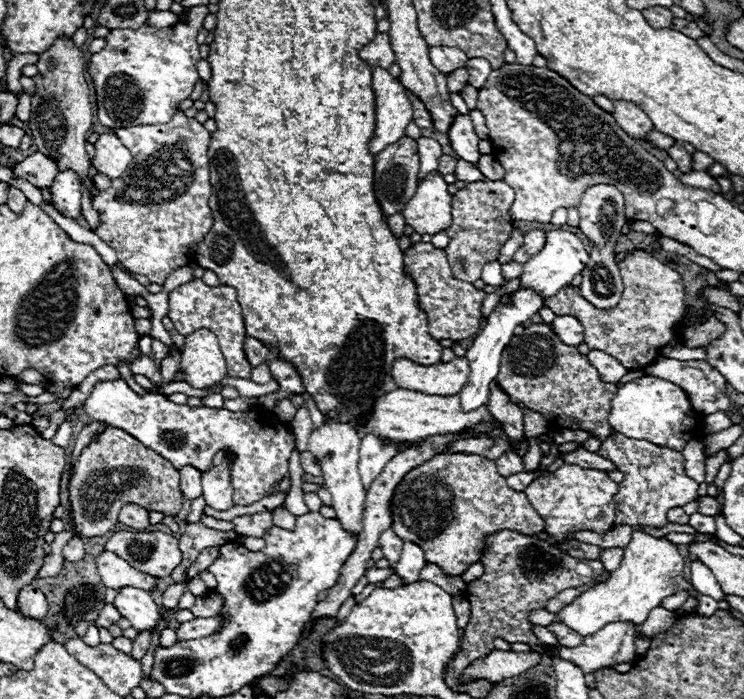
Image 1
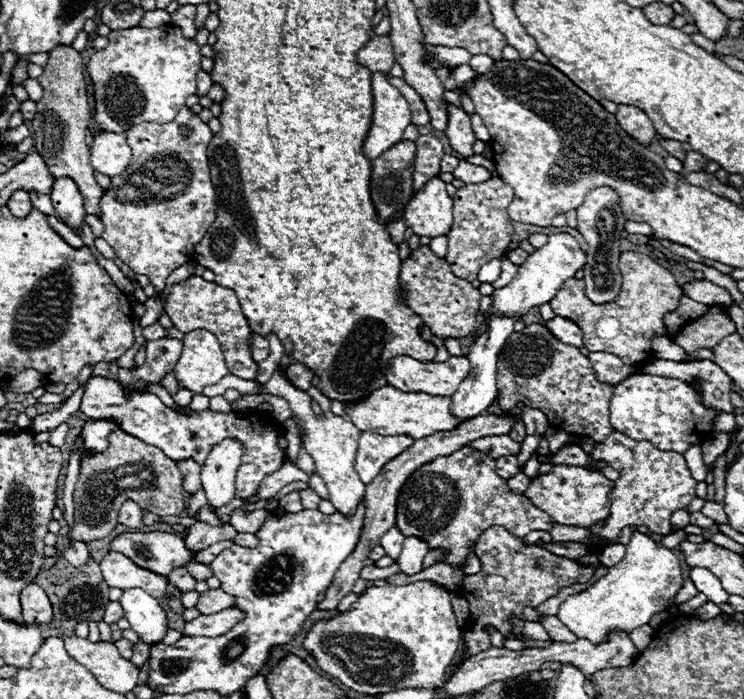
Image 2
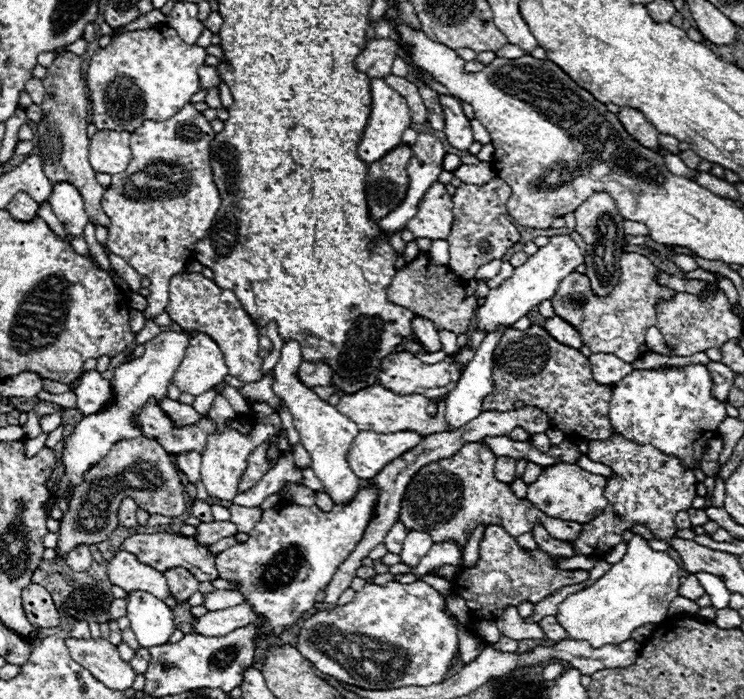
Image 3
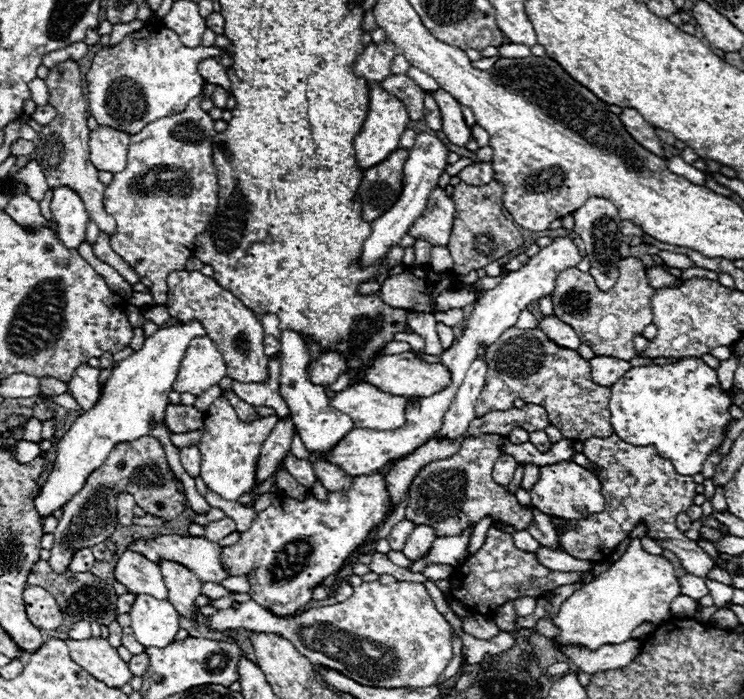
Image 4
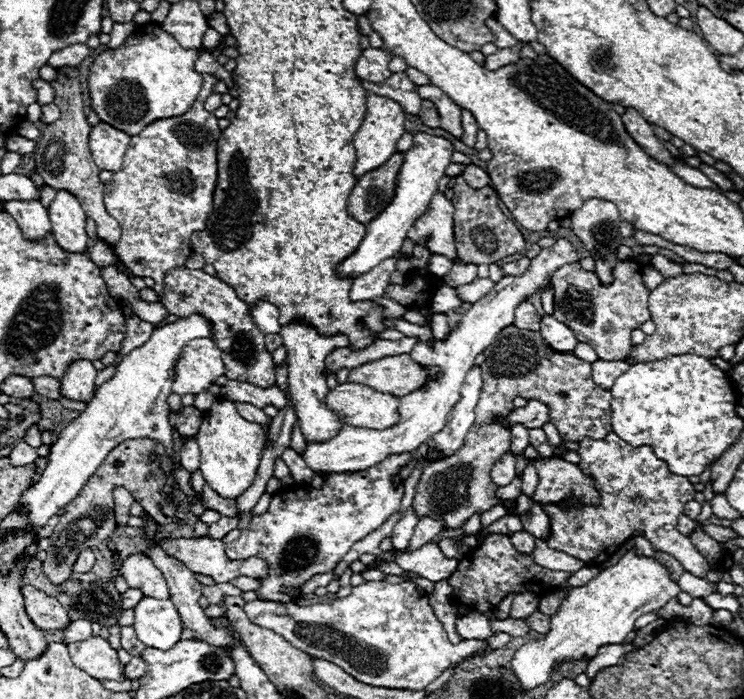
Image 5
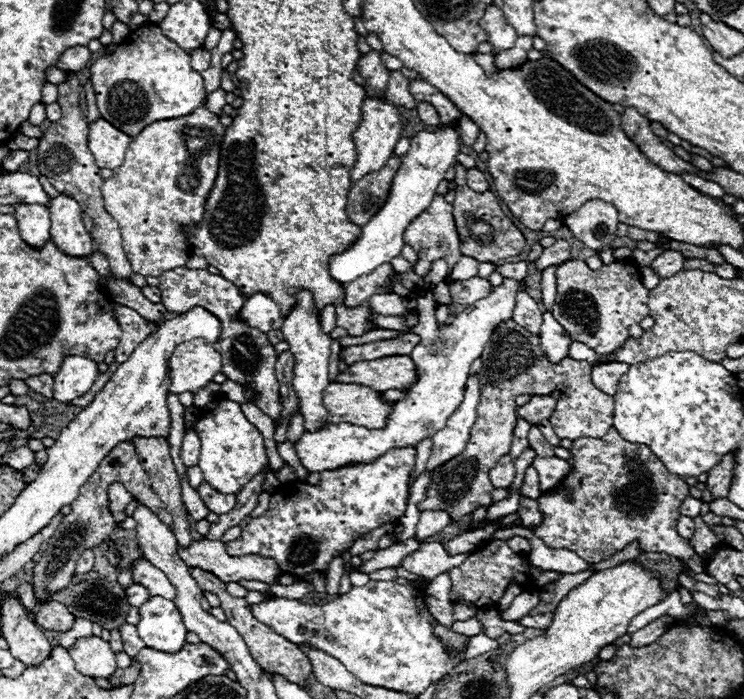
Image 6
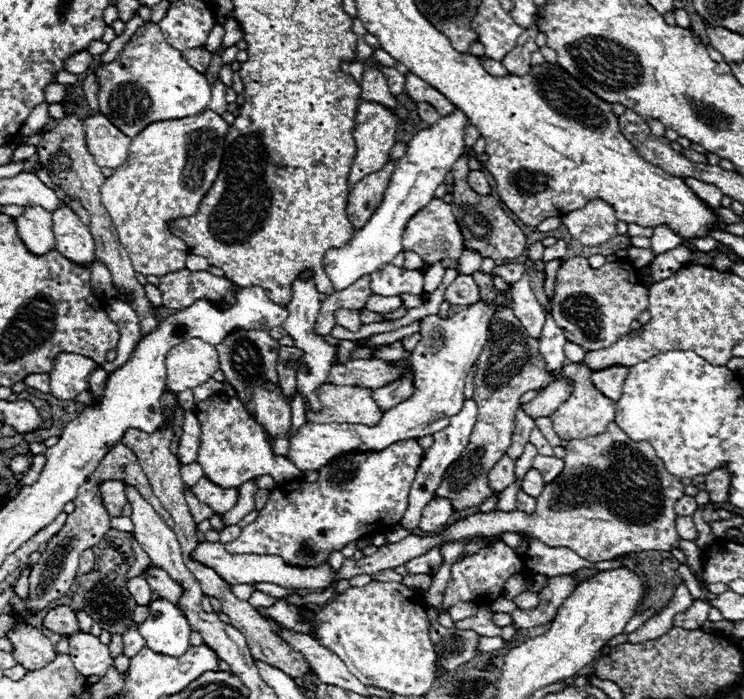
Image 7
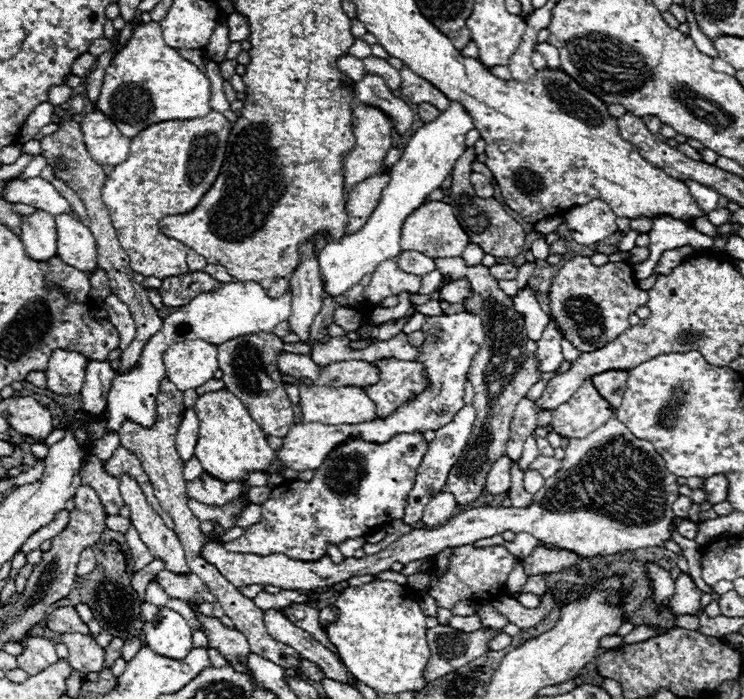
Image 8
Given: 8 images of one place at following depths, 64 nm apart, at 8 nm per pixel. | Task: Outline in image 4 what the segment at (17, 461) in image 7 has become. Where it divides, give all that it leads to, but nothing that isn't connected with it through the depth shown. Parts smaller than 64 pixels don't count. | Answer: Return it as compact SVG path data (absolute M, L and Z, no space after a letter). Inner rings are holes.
M20 440L16 444L16 458L18 462L30 462L34 460L36 456L40 456L40 442L26 442L26 440Z

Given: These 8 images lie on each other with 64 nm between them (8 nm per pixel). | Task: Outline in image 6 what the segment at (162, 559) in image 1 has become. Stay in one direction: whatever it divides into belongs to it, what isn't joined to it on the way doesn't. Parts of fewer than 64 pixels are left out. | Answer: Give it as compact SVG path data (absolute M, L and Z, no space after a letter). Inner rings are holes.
M202 538L202 540L194 540L188 548L178 544L178 554L190 568L200 568L200 570L212 572L222 582L238 582L238 580L260 580L260 582L266 582L266 584L292 584L292 582L296 582L294 576L280 574L276 562L270 560L270 558L262 558L262 556L254 556L254 554L250 554L250 556L228 556L222 540Z

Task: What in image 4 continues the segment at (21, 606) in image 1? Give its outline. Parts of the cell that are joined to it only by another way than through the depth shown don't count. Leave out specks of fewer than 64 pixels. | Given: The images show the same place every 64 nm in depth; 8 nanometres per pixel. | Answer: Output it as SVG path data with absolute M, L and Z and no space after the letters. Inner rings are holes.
M42 586L24 588L24 608L28 620L40 630L56 630L62 626L60 606Z

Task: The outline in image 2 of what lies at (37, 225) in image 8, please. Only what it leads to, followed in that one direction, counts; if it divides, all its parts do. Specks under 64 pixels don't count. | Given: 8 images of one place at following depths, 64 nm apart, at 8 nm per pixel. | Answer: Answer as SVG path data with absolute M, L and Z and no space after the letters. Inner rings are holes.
M16 190L16 192L10 196L10 200L8 200L8 208L10 208L10 212L12 212L14 216L18 216L18 218L26 216L26 214L30 212L30 208L32 208L32 202L30 202L28 192L26 192L26 190Z

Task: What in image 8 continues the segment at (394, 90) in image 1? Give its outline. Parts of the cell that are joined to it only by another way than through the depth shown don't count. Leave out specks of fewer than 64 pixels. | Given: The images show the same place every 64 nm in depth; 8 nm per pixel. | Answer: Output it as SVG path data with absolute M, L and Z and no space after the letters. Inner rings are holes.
M356 104L352 112L352 130L356 136L356 146L344 156L344 186L346 192L354 188L358 182L366 180L368 176L374 176L380 172L386 152L392 148L392 122L382 110L366 104Z

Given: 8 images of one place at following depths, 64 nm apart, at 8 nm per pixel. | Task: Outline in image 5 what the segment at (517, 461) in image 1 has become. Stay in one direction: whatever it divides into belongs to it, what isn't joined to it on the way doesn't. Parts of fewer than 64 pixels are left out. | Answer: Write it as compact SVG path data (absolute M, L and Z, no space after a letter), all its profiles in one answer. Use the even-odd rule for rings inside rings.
M510 454L502 456L502 458L494 464L490 476L492 476L494 484L498 484L498 486L510 484L510 482L514 480L514 476L516 476L516 456L510 456Z

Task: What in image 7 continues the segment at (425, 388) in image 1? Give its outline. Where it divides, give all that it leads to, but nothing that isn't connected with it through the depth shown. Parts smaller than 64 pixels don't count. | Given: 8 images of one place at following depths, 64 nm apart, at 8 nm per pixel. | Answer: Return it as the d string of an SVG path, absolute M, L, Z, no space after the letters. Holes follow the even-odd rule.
M378 358L348 360L344 366L336 364L330 368L328 382L376 390L394 380L400 380L400 376L404 376L408 368L410 368L410 360L394 360L394 362L386 362L386 360L378 360Z

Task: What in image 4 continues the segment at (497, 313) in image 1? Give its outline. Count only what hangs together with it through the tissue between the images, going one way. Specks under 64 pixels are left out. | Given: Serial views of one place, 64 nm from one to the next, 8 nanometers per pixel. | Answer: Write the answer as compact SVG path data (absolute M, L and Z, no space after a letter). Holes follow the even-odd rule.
M478 356L470 364L462 384L458 386L452 404L444 414L444 424L442 424L442 430L438 432L438 436L458 438L458 436L462 436L462 432L466 432L468 424L476 418L476 404L486 386L486 372L488 372L486 358Z

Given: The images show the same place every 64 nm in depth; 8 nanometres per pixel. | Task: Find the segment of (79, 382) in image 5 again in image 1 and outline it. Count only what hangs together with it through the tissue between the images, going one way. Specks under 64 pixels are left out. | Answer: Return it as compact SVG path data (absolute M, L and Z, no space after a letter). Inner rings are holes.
M124 380L100 382L94 386L92 394L84 402L84 410L108 426L118 426L130 436L138 438L146 448L158 452L168 460L178 472L184 466L194 466L200 472L212 468L214 456L224 450L232 452L236 458L230 464L230 484L234 488L234 504L250 506L264 496L278 492L290 492L288 460L296 448L296 438L290 434L288 426L280 422L270 410L254 406L246 412L230 412L224 408L190 408L186 404L174 404L160 394L134 394Z

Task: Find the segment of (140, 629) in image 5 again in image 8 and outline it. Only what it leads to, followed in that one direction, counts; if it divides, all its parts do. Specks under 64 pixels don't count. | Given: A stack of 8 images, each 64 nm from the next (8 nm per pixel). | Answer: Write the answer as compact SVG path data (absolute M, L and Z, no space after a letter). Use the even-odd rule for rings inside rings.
M160 608L158 620L144 622L146 646L166 658L182 660L192 650L192 628L170 608Z

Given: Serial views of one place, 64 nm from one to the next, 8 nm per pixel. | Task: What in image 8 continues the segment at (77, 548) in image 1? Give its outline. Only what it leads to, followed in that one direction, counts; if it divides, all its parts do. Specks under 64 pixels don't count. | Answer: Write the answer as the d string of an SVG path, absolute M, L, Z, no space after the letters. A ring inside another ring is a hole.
M86 548L86 550L80 554L80 562L78 562L76 574L78 574L78 576L86 576L86 574L90 574L94 568L96 568L94 552L92 552L92 548Z

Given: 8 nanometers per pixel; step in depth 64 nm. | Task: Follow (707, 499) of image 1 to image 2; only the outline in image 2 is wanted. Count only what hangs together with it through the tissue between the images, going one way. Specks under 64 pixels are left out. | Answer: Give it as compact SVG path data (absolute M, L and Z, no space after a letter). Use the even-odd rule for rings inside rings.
M708 500L708 502L702 506L702 514L704 514L704 516L710 516L714 522L728 522L728 518L726 518L724 508L722 508L720 502L710 502L710 500Z

